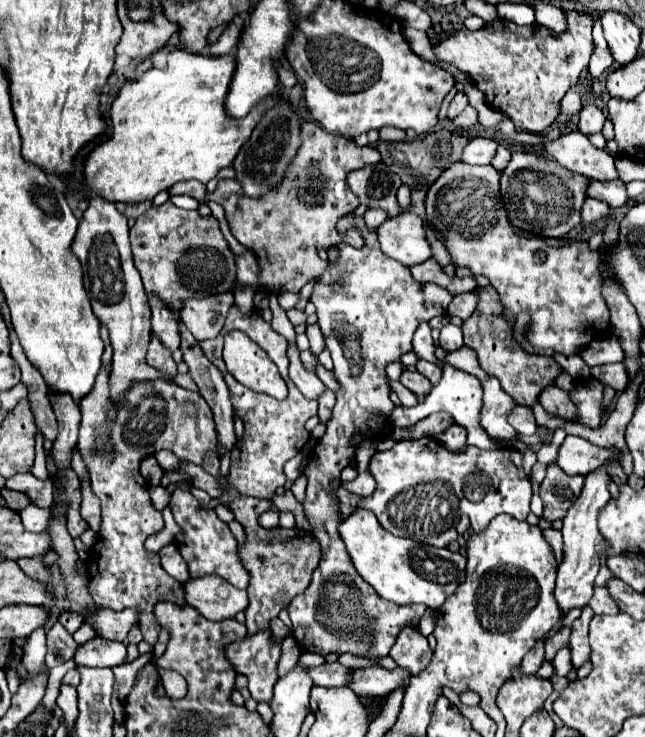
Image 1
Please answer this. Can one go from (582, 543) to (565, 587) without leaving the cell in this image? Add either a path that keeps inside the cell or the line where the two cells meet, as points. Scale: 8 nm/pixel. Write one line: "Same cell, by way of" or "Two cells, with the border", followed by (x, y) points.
Same cell, by way of (581, 568)

